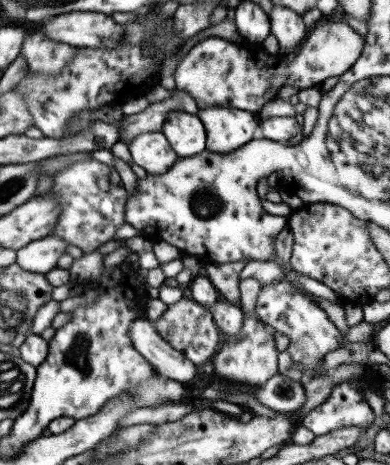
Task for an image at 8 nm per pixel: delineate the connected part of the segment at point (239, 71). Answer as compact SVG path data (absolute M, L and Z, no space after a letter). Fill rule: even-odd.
M324 18L316 22L314 26L307 30L304 40L296 48L294 58L290 62L286 61L286 55L268 54L259 45L255 44L236 44L218 37L208 37L196 42L180 59L172 74L175 80L175 87L192 96L198 109L228 106L258 116L258 112L276 97L276 92L281 86L286 84L294 85L298 90L310 87L317 87L319 83L330 76L340 76L346 72L357 56L364 50L365 38L360 37L356 31L348 27L345 22L336 21L336 18Z

